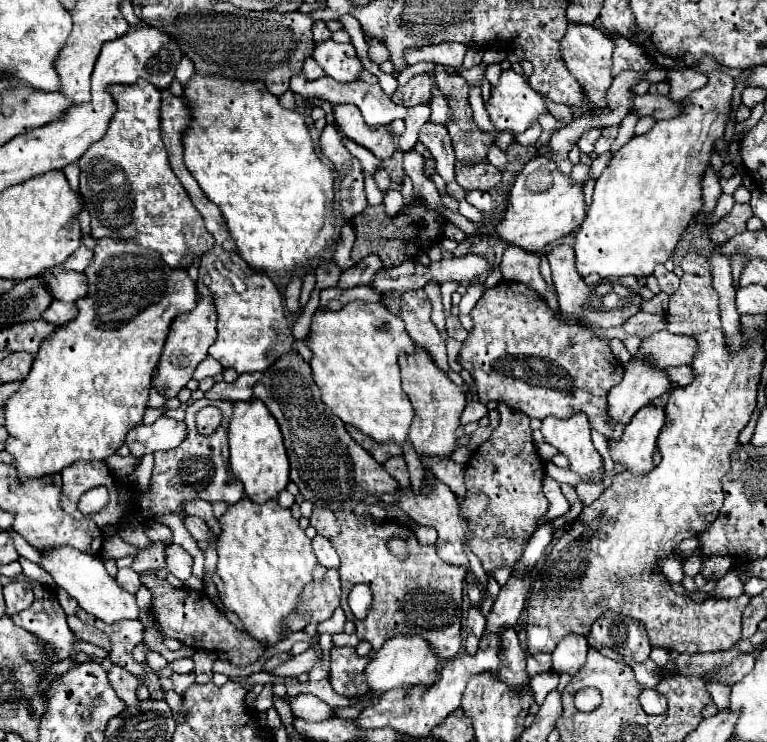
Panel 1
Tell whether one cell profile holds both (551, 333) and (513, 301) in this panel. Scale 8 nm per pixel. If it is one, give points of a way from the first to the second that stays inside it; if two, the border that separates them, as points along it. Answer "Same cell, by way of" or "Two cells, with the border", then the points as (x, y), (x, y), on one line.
Same cell, by way of (537, 325), (523, 310)

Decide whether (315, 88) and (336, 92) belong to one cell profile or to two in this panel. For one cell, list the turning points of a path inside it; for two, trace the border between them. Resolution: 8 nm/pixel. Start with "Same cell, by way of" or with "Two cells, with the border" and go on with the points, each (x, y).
Same cell, by way of (326, 89)

